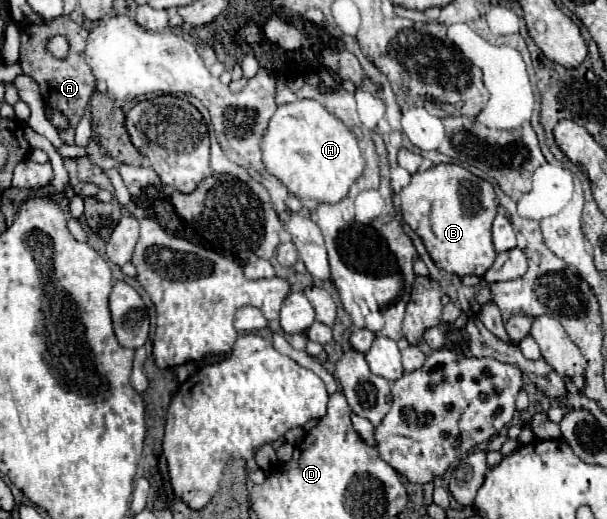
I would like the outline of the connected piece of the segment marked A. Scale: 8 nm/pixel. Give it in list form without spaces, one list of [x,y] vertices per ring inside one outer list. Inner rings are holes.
[[[68,16],[54,18],[54,20],[48,20],[44,24],[20,22],[16,26],[20,32],[20,66],[22,66],[22,72],[32,76],[36,80],[36,84],[40,86],[42,98],[46,102],[46,112],[62,110],[62,114],[66,114],[66,120],[70,122],[70,126],[66,130],[60,130],[58,134],[64,140],[64,144],[72,146],[76,124],[84,116],[90,96],[96,92],[96,78],[84,62],[84,48],[86,48],[86,40],[88,40],[88,30],[84,26],[78,26],[76,22],[72,22]],[[56,34],[64,34],[70,40],[70,54],[66,60],[56,60],[46,50],[46,40],[50,36],[56,36]]]

